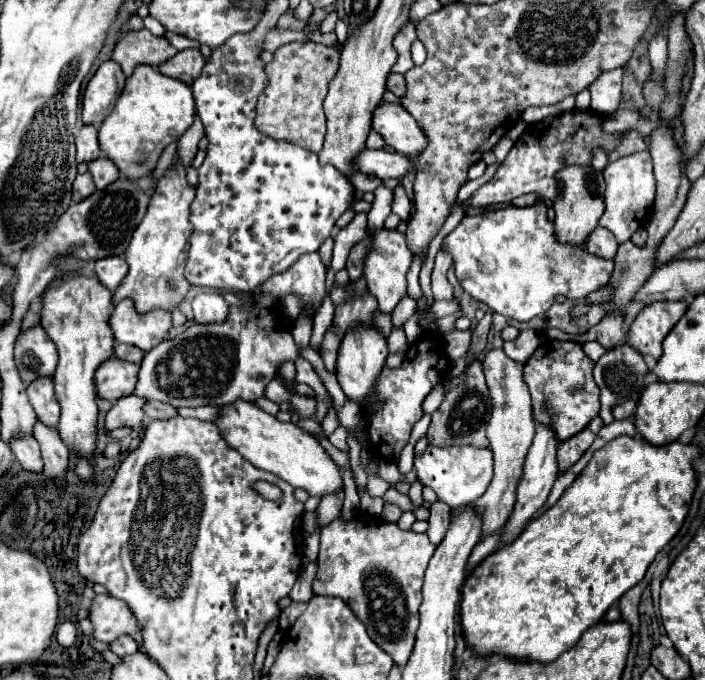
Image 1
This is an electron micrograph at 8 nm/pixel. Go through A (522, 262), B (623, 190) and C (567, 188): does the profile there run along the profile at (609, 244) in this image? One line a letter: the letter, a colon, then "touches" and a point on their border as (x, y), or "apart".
A: touches (594, 255)
B: touches (611, 232)
C: touches (590, 234)

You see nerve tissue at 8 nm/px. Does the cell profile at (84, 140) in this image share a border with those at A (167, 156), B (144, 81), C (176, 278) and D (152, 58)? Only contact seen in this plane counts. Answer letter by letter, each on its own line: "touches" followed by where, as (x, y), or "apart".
A: apart
B: touches (98, 141)
C: apart
D: apart

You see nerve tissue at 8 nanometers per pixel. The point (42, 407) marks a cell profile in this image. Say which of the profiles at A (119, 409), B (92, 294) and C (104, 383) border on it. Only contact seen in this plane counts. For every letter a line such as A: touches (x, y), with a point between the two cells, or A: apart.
A: apart
B: touches (57, 402)
C: apart

